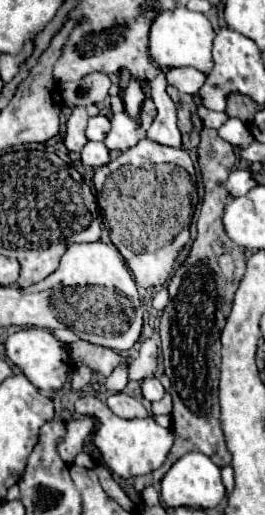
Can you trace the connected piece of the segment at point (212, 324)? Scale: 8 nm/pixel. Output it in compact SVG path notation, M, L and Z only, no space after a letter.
M204 127L198 145L198 165L204 183L204 199L200 217L196 223L198 235L192 243L190 255L172 273L166 283L170 293L170 303L160 319L160 339L164 355L164 373L168 375L172 389L172 433L174 445L163 465L154 473L136 476L130 481L134 489L142 492L147 486L160 487L162 477L172 467L176 459L190 451L200 451L208 455L218 467L230 463L230 453L224 445L224 435L220 429L220 409L218 409L218 379L220 379L220 333L232 309L236 287L244 275L244 251L232 243L222 227L224 205L228 201L226 179L234 169L236 153L232 145L218 137L216 129Z

